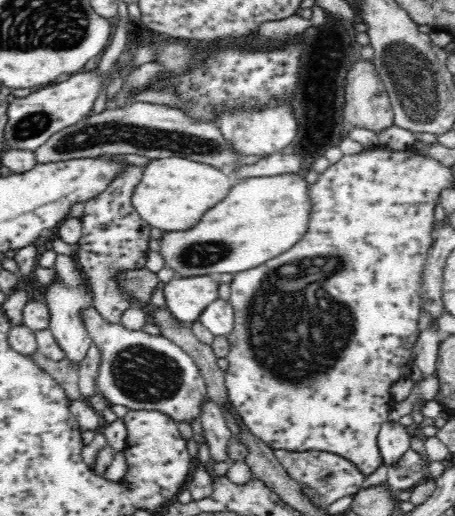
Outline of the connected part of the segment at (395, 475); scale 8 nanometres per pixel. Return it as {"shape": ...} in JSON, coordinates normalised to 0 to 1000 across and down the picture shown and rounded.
{"shape":[[[897,870],[879,891],[848,901],[851,936],[862,950],[875,946],[884,952],[901,950],[910,940],[938,924],[941,903],[932,899],[923,880]]]}

